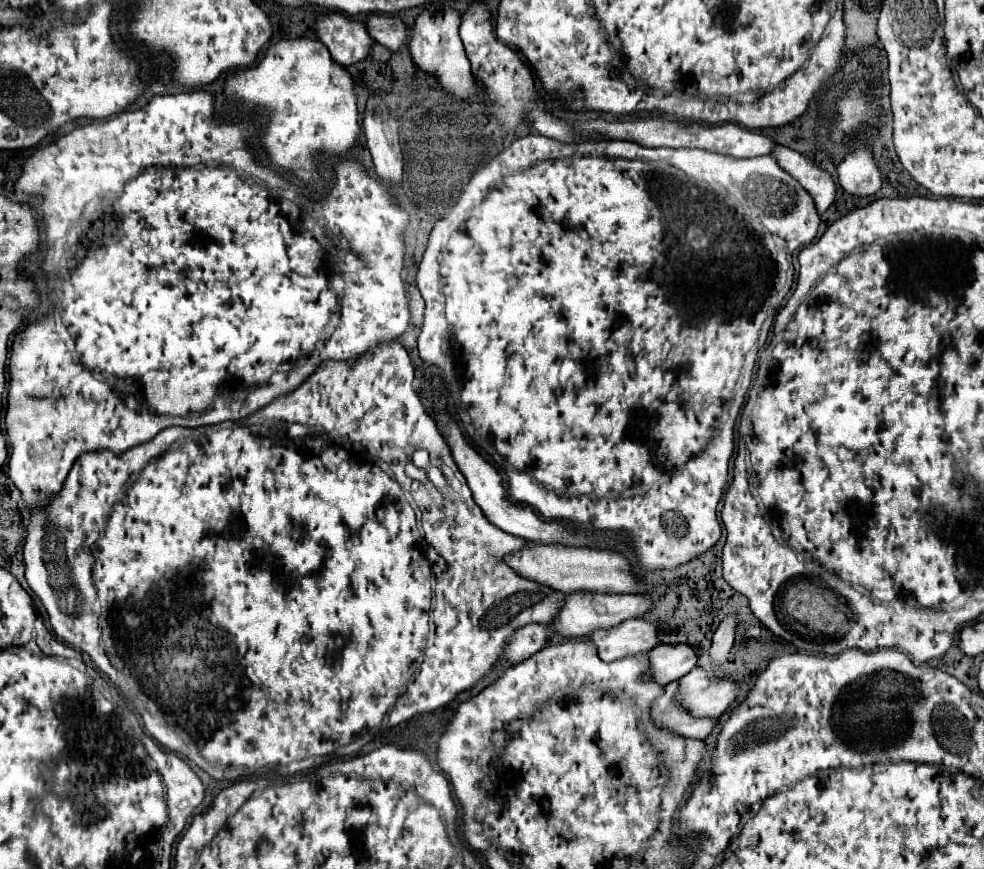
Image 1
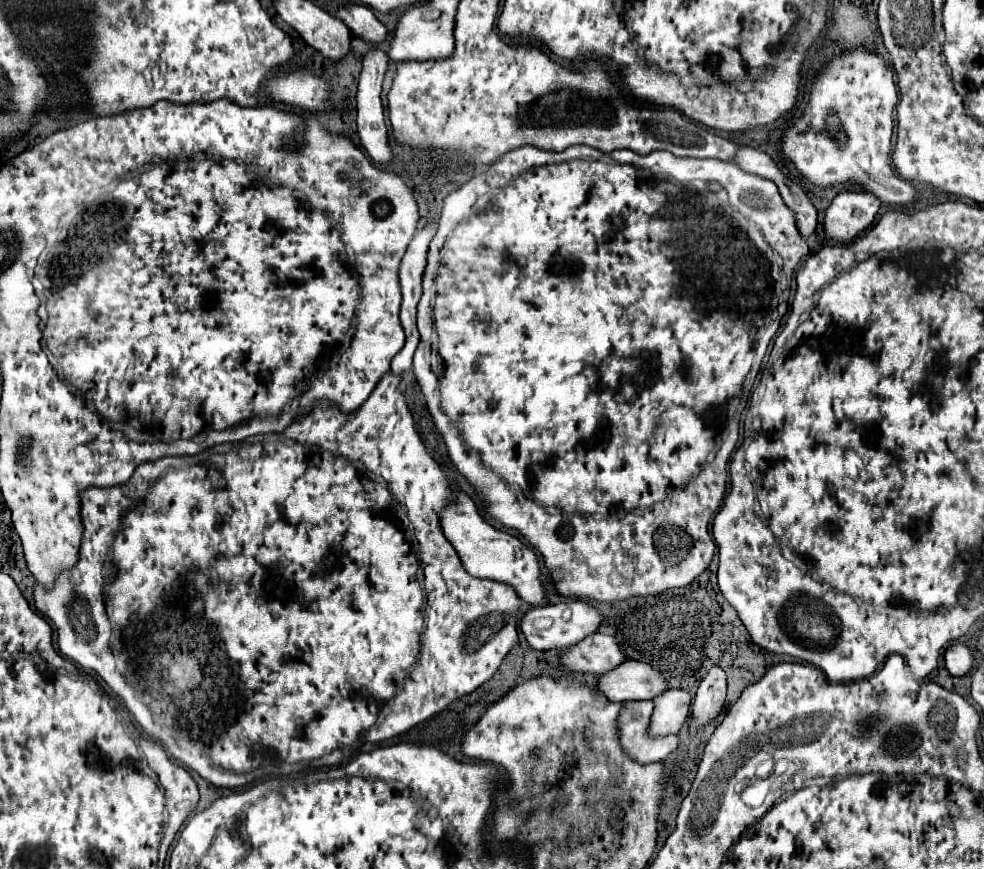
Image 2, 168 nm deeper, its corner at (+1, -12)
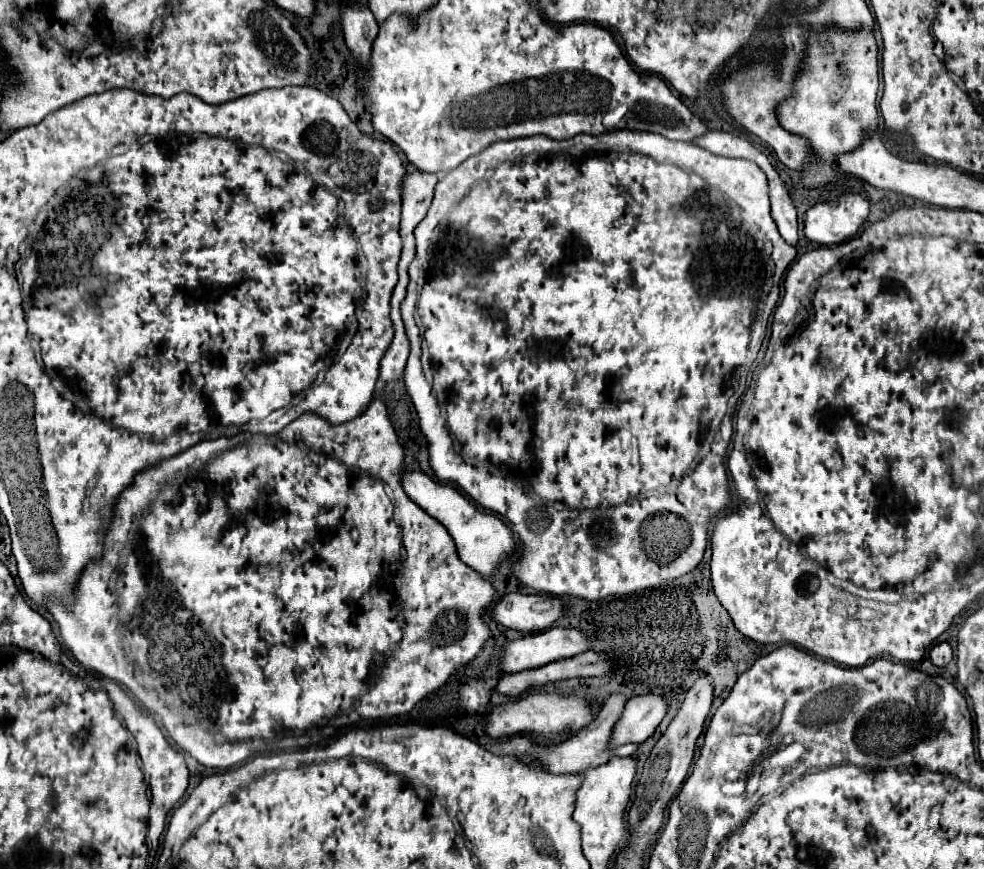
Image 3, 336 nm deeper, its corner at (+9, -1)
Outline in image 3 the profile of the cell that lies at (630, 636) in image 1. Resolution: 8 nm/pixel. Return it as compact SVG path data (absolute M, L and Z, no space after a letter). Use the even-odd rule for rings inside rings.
M556 626L546 632L530 634L510 642L502 658L502 670L520 672L530 668L540 668L550 662L572 658L586 650L590 650L590 642L584 632L576 628Z

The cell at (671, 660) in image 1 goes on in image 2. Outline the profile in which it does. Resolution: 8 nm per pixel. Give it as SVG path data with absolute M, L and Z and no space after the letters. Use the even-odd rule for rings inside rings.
M626 659L618 665L618 669L598 677L598 689L614 703L642 701L654 699L666 691L666 681L654 667Z

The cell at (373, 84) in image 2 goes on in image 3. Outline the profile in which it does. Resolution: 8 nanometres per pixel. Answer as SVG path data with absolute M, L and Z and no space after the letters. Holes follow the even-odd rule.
M342 6L342 28L346 46L358 64L368 64L372 56L372 44L378 36L378 24L368 8Z

